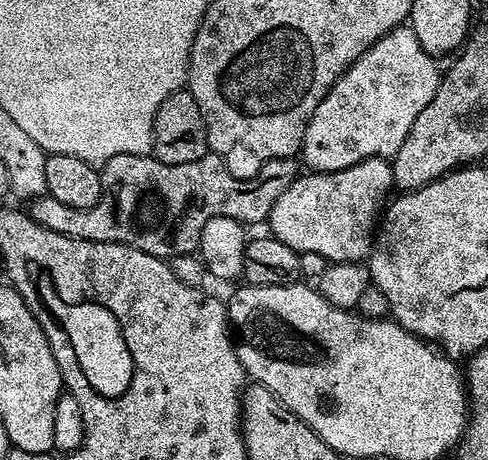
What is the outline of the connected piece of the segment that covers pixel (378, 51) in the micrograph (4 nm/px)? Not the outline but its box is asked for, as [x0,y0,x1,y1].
[302,28,442,173]

